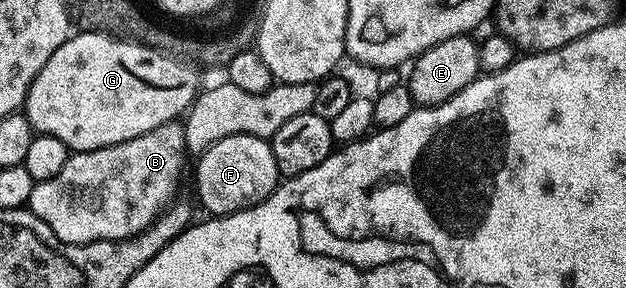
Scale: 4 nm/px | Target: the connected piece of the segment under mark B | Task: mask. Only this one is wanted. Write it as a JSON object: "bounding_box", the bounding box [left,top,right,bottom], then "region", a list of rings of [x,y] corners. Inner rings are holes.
{"bounding_box":[28,121,188,244],"region":[[[178,121],[160,125],[156,129],[152,129],[140,137],[132,137],[132,141],[108,145],[104,149],[96,149],[95,151],[79,151],[71,154],[70,159],[64,165],[64,169],[60,169],[60,173],[56,177],[35,182],[28,204],[29,214],[33,216],[41,226],[47,227],[50,234],[53,235],[55,239],[59,239],[62,243],[79,244],[95,243],[96,241],[112,241],[113,239],[130,239],[133,235],[138,235],[140,232],[146,231],[154,226],[159,216],[173,204],[170,202],[173,201],[174,194],[178,191],[178,182],[182,179],[182,166],[186,163],[186,154],[188,154],[186,132],[183,124]]]}

